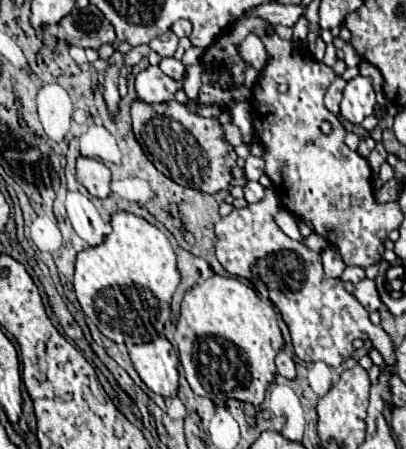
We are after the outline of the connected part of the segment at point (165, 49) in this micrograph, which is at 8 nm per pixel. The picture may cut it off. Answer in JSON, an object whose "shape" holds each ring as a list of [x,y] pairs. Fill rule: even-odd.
{"shape":[[[167,31],[167,33],[159,35],[159,37],[155,37],[155,39],[149,43],[149,47],[151,47],[153,51],[157,51],[161,57],[171,57],[171,55],[175,53],[175,49],[177,49],[177,43],[179,43],[179,37],[177,37],[175,33]]]}

